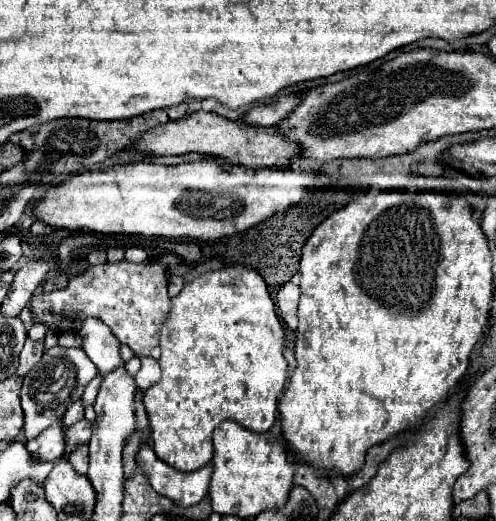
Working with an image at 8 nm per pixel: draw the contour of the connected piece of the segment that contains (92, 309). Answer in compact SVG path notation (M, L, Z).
M157 261L143 263L103 263L89 265L85 273L73 277L65 289L41 293L31 297L33 323L43 323L47 329L61 333L77 333L81 321L87 317L101 319L123 345L129 345L137 357L145 357L159 345L159 327L171 313L171 299L167 295L167 267Z

